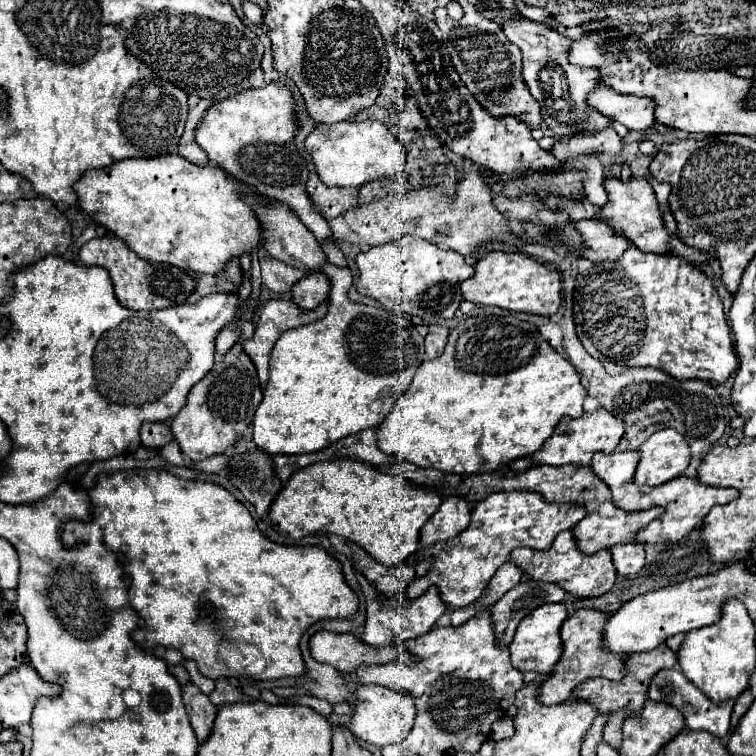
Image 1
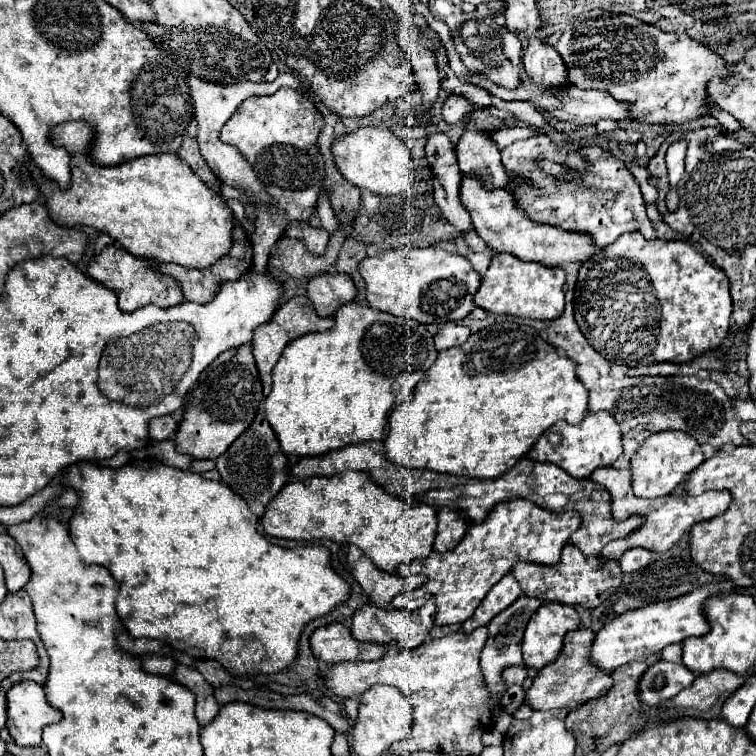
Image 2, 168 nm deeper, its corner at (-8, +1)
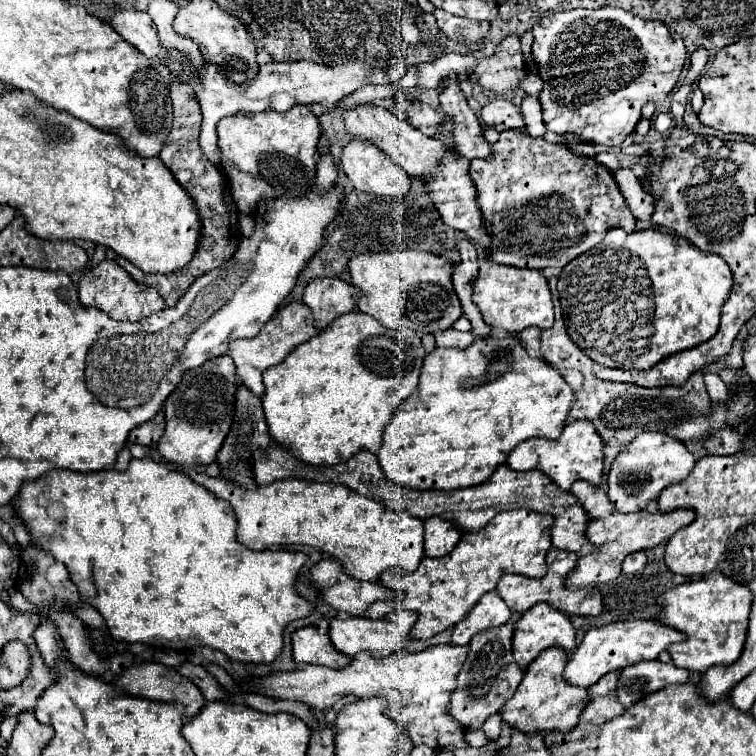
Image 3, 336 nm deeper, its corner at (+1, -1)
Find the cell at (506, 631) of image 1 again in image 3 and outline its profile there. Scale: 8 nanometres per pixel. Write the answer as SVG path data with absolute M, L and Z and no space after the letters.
M508 623L506 627L498 627L498 631L484 631L484 635L474 635L470 641L468 657L458 675L458 687L446 705L446 713L464 729L480 729L514 695L524 677L524 671L512 659L512 627L514 623Z

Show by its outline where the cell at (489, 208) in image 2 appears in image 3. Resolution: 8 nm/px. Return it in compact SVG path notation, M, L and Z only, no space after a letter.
M356 105L348 109L342 117L344 117L346 131L352 137L366 139L378 145L400 167L404 167L412 177L418 177L426 185L434 207L438 209L442 221L448 227L466 233L482 247L486 245L486 241L490 243L488 229L482 223L482 213L478 213L478 207L476 207L476 187L470 179L470 159L456 155L448 143L422 135L422 131L414 129L410 123L396 117L392 111L378 105Z

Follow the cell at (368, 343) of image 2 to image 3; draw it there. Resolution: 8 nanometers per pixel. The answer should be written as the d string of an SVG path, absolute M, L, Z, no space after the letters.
M350 311L338 317L308 343L298 345L280 365L264 371L266 393L262 405L270 435L310 465L336 465L362 449L376 453L392 413L418 385L424 355L420 337L410 329L390 331L362 311Z

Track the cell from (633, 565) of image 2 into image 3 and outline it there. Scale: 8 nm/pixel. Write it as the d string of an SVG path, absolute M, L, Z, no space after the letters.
M644 551L630 553L630 555L624 559L622 573L640 573L644 567L646 567L646 553L644 553Z

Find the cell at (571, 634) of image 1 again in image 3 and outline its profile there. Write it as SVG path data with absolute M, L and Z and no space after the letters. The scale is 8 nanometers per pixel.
M546 649L542 651L524 671L524 679L518 685L518 691L514 697L502 707L502 719L520 731L526 731L526 735L534 733L548 733L548 731L560 731L568 733L574 725L578 725L582 707L586 707L588 691L580 687L570 687L564 683L562 671L566 667L568 655L562 653L562 649Z

